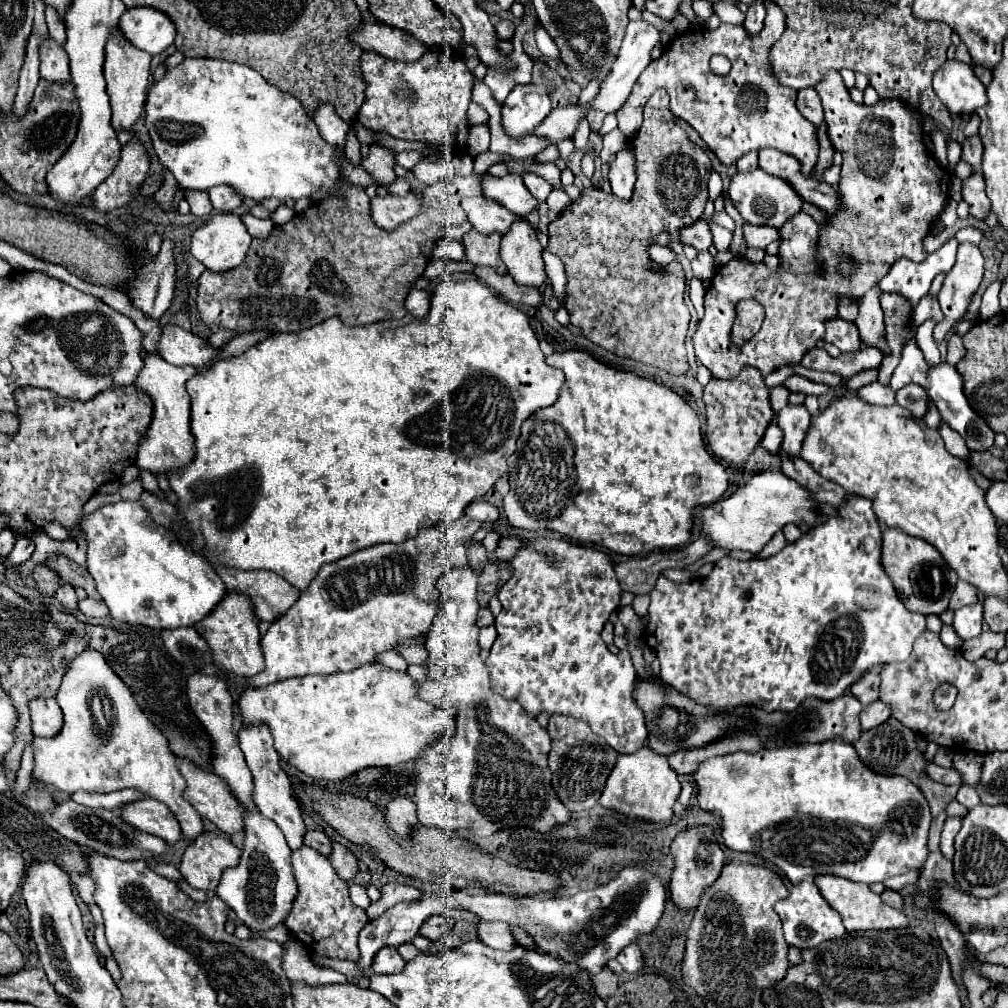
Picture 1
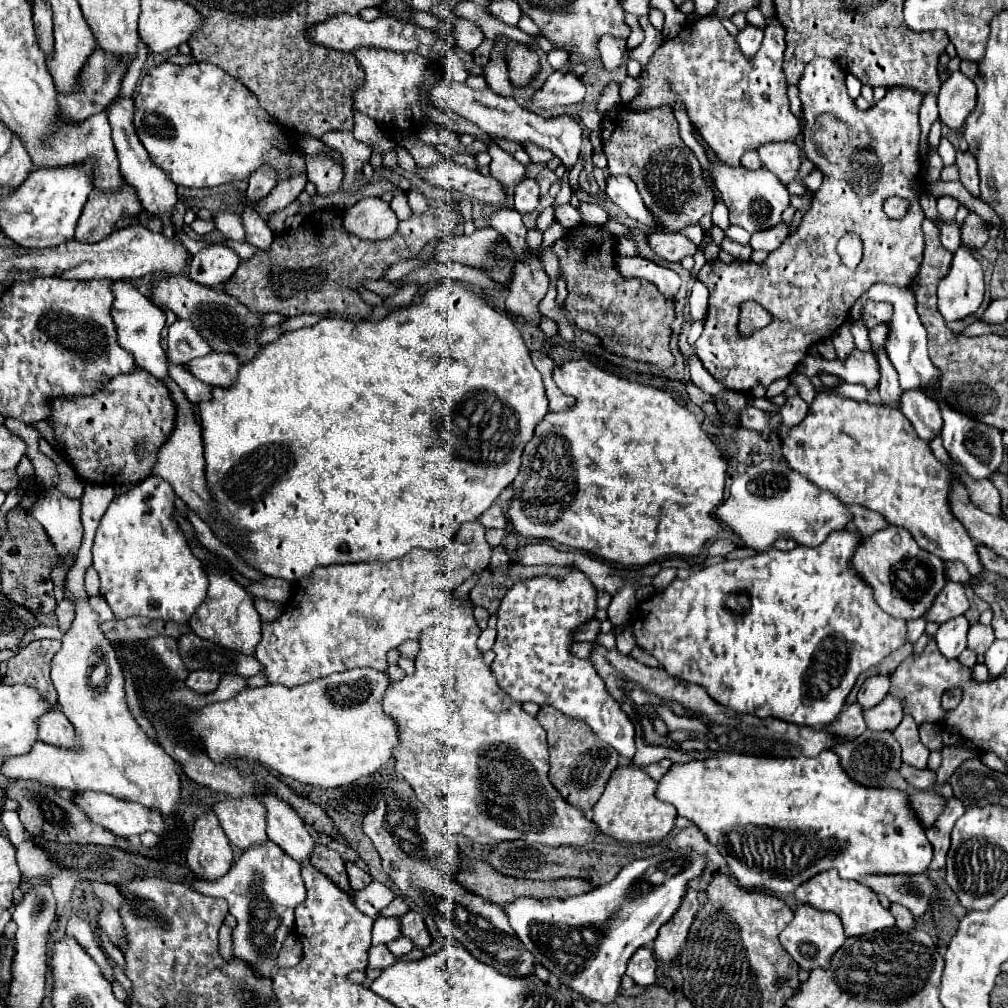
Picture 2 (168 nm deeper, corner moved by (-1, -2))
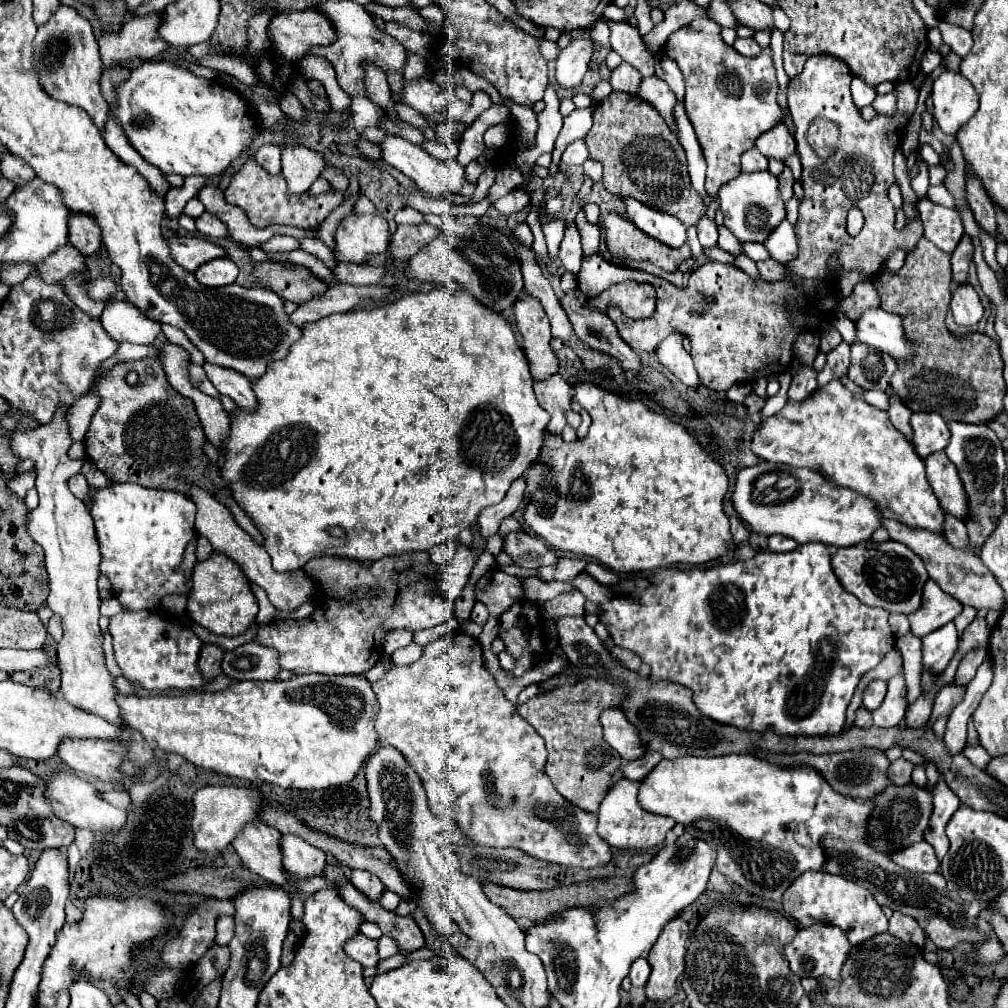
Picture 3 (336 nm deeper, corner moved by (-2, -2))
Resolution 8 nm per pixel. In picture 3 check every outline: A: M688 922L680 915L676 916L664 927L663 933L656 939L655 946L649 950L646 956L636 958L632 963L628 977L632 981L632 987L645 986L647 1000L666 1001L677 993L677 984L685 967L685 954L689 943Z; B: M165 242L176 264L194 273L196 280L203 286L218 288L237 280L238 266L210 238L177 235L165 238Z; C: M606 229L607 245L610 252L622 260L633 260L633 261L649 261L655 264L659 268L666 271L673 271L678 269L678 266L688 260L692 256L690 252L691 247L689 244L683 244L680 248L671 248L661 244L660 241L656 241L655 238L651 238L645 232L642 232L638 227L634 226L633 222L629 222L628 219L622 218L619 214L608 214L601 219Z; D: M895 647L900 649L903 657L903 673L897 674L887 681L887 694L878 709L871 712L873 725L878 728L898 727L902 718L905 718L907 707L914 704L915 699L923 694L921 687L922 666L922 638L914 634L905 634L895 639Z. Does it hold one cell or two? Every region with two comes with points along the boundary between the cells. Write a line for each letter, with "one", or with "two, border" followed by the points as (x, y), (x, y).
A: two, border (646, 956), (650, 972), (645, 985)
B: two, border (225, 255), (204, 261), (194, 272)
C: one
D: two, border (903, 673), (906, 689), (908, 705)

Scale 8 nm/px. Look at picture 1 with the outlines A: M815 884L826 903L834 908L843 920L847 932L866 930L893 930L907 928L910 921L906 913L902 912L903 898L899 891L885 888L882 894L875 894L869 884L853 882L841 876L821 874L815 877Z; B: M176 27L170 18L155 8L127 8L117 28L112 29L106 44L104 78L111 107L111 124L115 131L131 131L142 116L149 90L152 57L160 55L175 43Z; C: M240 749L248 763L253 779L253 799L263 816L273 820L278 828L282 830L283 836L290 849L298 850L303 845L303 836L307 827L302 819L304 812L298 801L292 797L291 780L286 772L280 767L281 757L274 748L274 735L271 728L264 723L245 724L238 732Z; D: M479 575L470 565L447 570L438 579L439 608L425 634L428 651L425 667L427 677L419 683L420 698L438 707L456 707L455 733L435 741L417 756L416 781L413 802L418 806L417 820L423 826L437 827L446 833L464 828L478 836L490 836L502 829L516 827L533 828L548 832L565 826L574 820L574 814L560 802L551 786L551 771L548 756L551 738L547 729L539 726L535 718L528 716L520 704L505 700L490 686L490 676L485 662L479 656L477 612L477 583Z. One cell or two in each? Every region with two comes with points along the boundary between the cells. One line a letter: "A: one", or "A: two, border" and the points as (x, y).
A: two, border (880, 895), (880, 898), (885, 903), (900, 909)
B: two, border (117, 27), (122, 36), (131, 45), (152, 56)
C: one
D: one

